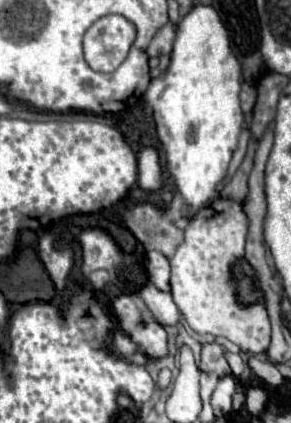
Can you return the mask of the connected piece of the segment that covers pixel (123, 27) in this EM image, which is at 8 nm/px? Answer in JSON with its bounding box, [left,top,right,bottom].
[85,16,135,72]

